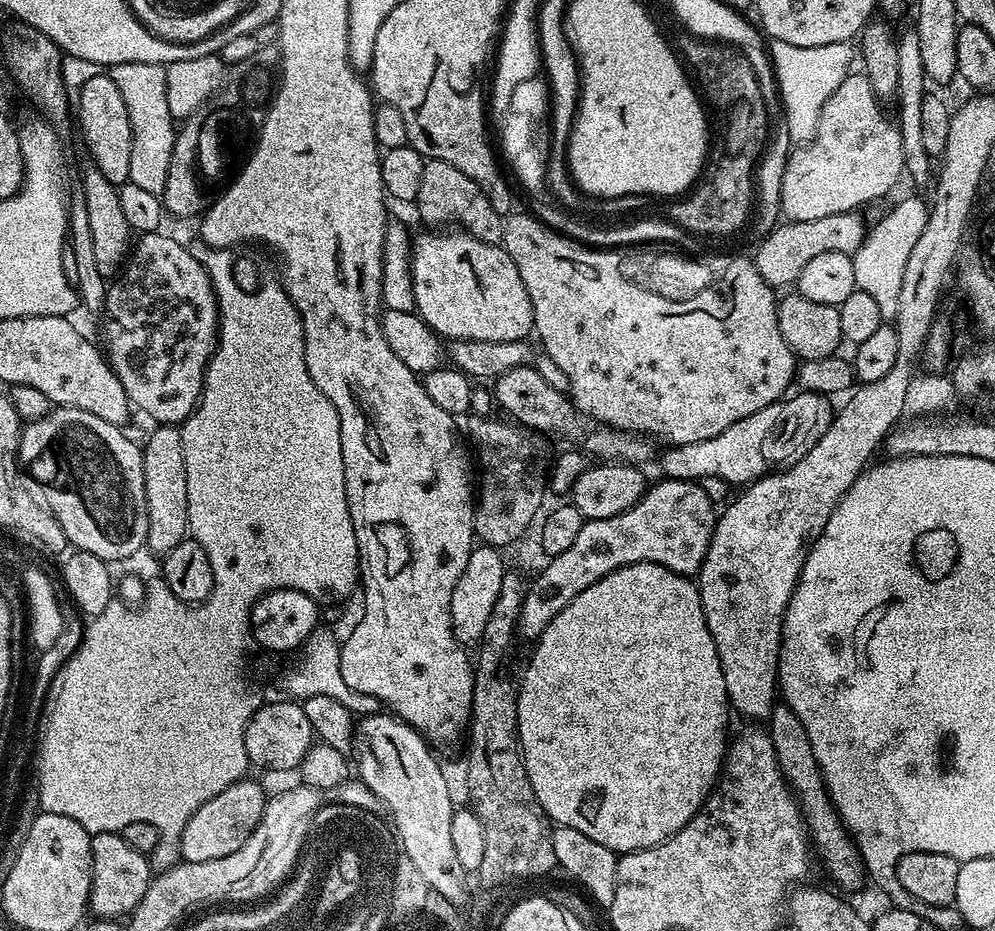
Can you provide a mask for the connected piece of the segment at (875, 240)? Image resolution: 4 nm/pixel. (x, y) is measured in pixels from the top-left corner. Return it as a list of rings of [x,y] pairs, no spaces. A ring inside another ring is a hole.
[[[916,196],[898,201],[873,228],[871,225],[867,229],[860,249],[852,256],[857,289],[870,294],[870,298],[878,302],[878,310],[882,310],[885,321],[892,322],[896,319],[898,297],[902,290],[902,273],[906,271],[906,262],[914,250],[914,242],[918,242],[922,230],[926,230],[929,211],[929,205],[925,201],[923,204]]]

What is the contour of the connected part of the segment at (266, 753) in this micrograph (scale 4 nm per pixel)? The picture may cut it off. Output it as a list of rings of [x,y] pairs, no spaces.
[[[292,698],[276,700],[273,704],[261,703],[244,731],[248,763],[253,769],[269,768],[272,772],[288,772],[299,769],[304,755],[311,750],[314,733],[302,703]]]

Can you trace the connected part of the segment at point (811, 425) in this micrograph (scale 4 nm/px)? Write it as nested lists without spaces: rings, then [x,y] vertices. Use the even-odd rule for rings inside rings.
[[[800,390],[797,393],[739,419],[712,439],[667,447],[666,452],[656,460],[660,474],[669,480],[693,482],[718,477],[732,486],[746,486],[777,466],[797,461],[809,452],[810,446],[814,446],[818,438],[822,438],[822,434],[826,434],[826,430],[830,430],[834,415],[833,401],[821,392]],[[784,430],[786,436],[782,436]]]

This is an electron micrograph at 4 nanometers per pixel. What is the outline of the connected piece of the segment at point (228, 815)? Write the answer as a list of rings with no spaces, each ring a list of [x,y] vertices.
[[[245,778],[226,786],[222,794],[210,798],[210,802],[203,804],[198,811],[186,822],[180,832],[180,854],[184,860],[190,862],[206,862],[210,858],[226,858],[226,854],[234,854],[246,838],[258,826],[264,813],[266,792],[263,792],[251,778]]]

